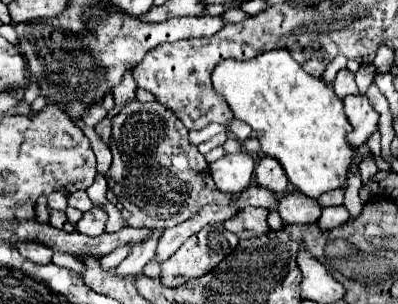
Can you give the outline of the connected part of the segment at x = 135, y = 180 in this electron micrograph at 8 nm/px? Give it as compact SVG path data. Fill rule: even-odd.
M130 103L126 105L120 115L112 117L112 141L110 151L114 161L110 171L106 173L108 187L116 193L118 201L124 209L130 211L128 225L130 227L148 227L148 229L168 229L178 223L184 223L194 213L198 213L204 205L230 205L232 195L226 195L214 187L212 175L204 161L204 155L190 145L188 129L182 121L164 105L160 103Z

